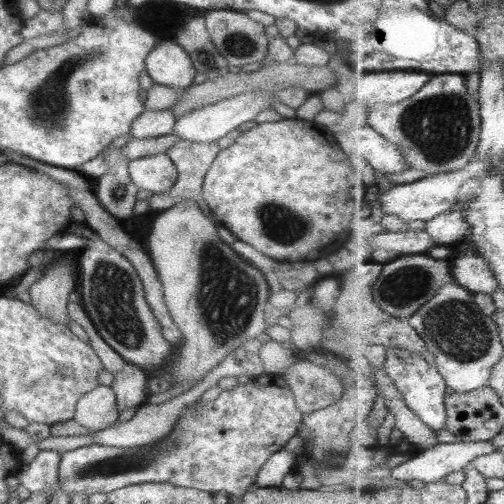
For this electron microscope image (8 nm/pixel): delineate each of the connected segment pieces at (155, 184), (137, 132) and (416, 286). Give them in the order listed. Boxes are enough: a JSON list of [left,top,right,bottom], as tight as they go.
[[127,154,177,196],[130,110,175,139],[373,254,452,319]]

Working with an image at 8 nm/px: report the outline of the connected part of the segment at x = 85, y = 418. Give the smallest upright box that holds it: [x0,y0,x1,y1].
[71,384,117,432]

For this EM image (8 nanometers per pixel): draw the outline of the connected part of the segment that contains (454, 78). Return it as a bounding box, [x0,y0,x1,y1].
[367,75,482,177]

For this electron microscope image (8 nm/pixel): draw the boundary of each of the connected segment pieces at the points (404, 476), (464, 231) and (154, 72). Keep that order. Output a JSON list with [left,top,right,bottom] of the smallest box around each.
[[387,440,497,483],[426,208,472,247],[144,39,196,89]]

